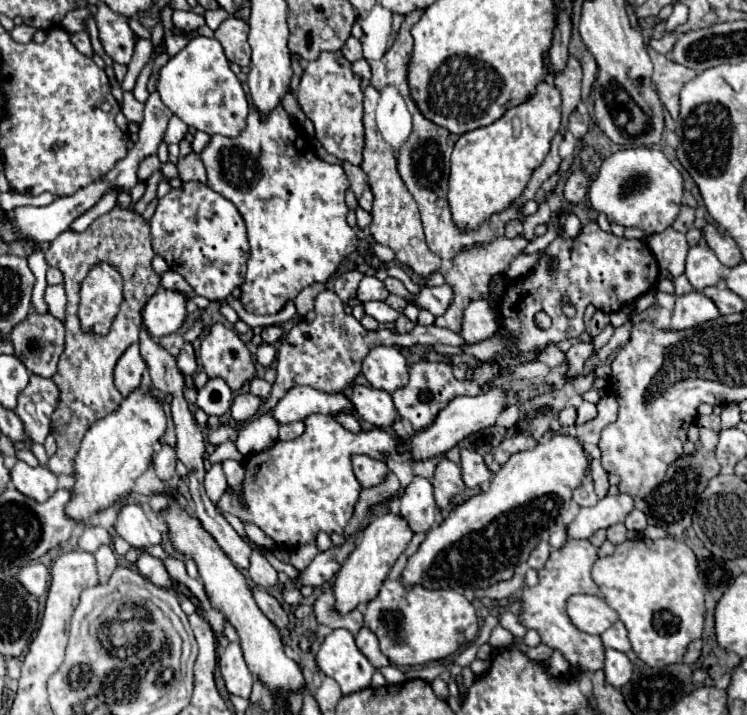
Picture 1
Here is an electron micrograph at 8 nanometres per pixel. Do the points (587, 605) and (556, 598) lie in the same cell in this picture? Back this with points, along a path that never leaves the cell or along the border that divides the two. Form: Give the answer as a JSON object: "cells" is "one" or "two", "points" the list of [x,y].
{"cells":"two","points":[[598,594],[581,593],[572,596],[567,601],[567,613],[572,624],[578,630],[588,634],[601,635]]}

